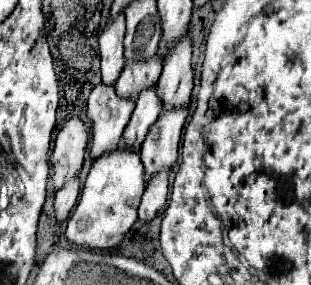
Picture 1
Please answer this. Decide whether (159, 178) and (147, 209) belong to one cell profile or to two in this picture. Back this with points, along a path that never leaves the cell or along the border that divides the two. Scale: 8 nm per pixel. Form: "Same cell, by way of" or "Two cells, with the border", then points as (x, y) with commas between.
Same cell, by way of (158, 194)

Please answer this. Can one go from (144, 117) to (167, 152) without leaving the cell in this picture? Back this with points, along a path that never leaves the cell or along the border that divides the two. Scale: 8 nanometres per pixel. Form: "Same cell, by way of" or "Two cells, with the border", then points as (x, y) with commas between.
Two cells, with the border (140, 151), (149, 128), (157, 121), (164, 107)

